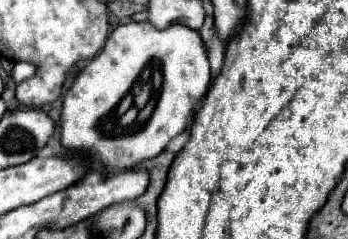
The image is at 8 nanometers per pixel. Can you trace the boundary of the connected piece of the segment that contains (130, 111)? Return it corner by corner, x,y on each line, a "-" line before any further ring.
130,22
130,24
122,24
118,26
106,40
106,46
104,50
92,58
84,70
78,74
78,78
74,80
72,88
66,92
64,96
64,106
62,106
62,116
60,116
60,128
62,128
62,144
66,148
72,148
72,150
88,150
90,154
102,158
102,162
110,168
132,168
136,164
140,164
142,160
148,160
148,158
154,158
158,156
166,146
168,142
180,134
182,130
188,128
188,124
192,122
192,116
196,112
196,106
200,106
200,102
204,100
206,92
210,88
210,62
208,62
208,54
204,50
204,42
200,38
200,34
184,24
172,24
164,30
158,30
154,28
150,22

